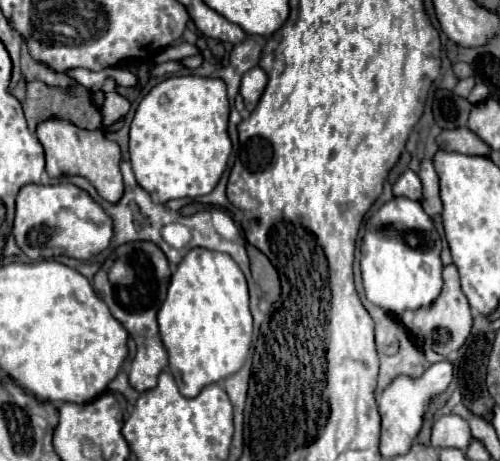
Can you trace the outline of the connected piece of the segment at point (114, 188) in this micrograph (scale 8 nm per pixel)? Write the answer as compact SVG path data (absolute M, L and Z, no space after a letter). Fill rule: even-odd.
M45 119L37 125L35 131L37 139L41 141L45 149L45 169L49 177L61 177L61 175L83 175L87 177L99 195L111 203L119 201L123 195L123 177L119 173L119 161L121 161L121 151L115 141L111 141L105 133L101 131L89 131L81 129L71 121L65 119Z

